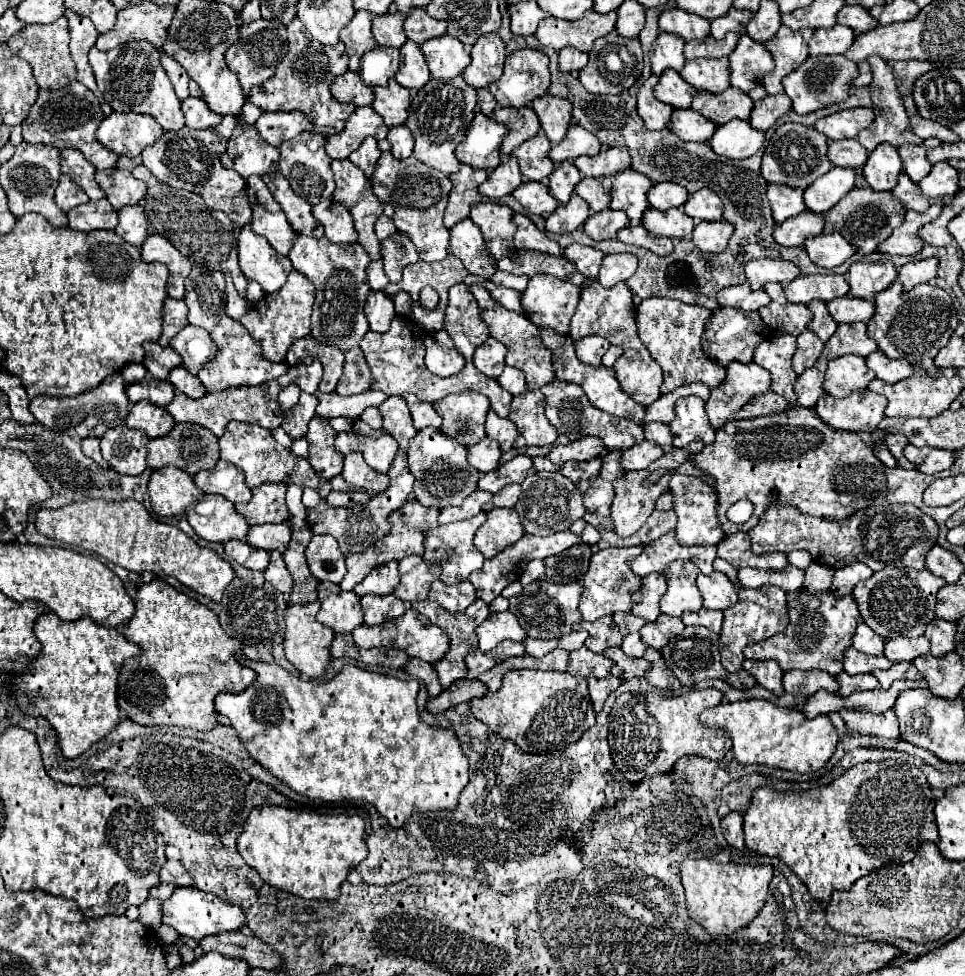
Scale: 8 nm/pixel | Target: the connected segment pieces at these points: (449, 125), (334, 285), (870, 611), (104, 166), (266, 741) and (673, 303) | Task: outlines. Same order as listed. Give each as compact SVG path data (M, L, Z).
M462 76L452 80L428 80L424 88L416 92L410 104L410 114L406 126L410 128L416 146L414 156L420 162L426 162L432 168L438 168L444 174L454 174L460 170L460 162L454 154L454 148L466 136L466 130L474 118L476 108L476 90L470 88Z
M296 236L294 246L288 252L292 266L302 272L316 286L316 302L312 312L312 336L322 344L338 346L344 356L344 372L336 386L336 392L342 396L352 396L370 390L370 372L366 366L366 358L360 350L360 340L368 332L368 322L364 314L364 302L370 292L366 268L370 264L370 256L364 248L356 244L334 244L328 238L308 238Z
M886 566L880 572L874 572L868 580L862 580L854 586L854 598L858 602L864 622L882 638L900 638L900 636L920 636L926 622L932 622L936 594L944 586L942 578L926 570L902 570Z
M72 82L58 90L40 90L38 100L30 108L26 120L22 122L22 138L30 144L48 144L48 146L70 146L80 150L96 170L110 170L116 168L118 154L102 146L94 132L98 128L98 122L102 122L104 114L100 110L98 98L86 90L80 82Z
M248 660L250 668L256 672L256 680L242 692L238 694L230 694L230 692L220 692L214 698L214 706L216 712L220 716L226 716L230 720L230 726L236 730L238 738L242 740L242 744L246 746L246 750L250 752L250 756L268 772L272 772L280 782L284 782L286 786L292 788L294 784L294 792L296 794L304 794L308 798L320 798L324 802L336 802L336 800L364 801L370 802L376 806L376 810L388 820L388 824L392 828L398 828L404 824L406 818L410 818L412 812L428 812L428 810L450 810L458 804L458 794L462 792L462 788L468 784L468 760L462 754L460 742L454 738L454 730L450 728L434 728L428 726L420 720L418 710L416 710L416 692L418 692L418 682L416 680L398 680L380 672L370 672L370 670L362 670L358 666L350 666L346 664L332 680L328 682L316 682L316 680L300 680L298 676L292 676L290 672L286 672L284 668L278 668L274 664L266 664L266 662L254 662Z
M646 298L638 306L638 334L644 346L648 348L650 356L658 362L658 366L664 372L664 384L660 386L662 394L670 392L682 384L702 382L708 388L720 386L724 374L724 366L718 366L714 360L706 356L702 350L702 334L704 324L710 318L710 310L702 306L688 306L678 300L666 300L666 298Z

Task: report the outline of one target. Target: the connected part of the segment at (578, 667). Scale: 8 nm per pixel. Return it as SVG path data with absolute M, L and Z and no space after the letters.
M580 648L580 650L574 650L570 652L570 662L568 662L568 668L566 672L572 674L572 676L594 676L594 678L606 678L610 674L610 668L612 664L608 662L606 656L602 654L594 654L586 648Z

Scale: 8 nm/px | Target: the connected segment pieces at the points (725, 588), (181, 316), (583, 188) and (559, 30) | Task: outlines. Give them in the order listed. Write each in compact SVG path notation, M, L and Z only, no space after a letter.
M712 572L708 576L700 574L698 576L698 588L704 598L706 608L718 608L726 610L738 602L738 592L734 590L732 582L728 580L726 574L722 572Z
M166 298L164 310L162 310L162 336L158 340L160 346L168 346L174 334L178 334L184 326L188 326L186 318L186 304L182 300Z
M602 176L602 178L582 178L574 192L580 198L584 198L594 212L600 212L600 210L608 208L608 204L610 204L612 180L608 176Z
M588 10L576 22L550 16L540 22L536 30L536 38L544 46L554 50L572 46L572 48L578 48L580 52L590 52L594 46L594 40L612 32L614 24L616 24L616 12L598 14L594 10Z

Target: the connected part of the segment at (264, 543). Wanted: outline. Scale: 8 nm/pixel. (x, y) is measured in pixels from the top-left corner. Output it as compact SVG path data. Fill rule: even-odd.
M286 522L282 524L262 524L262 526L250 526L246 542L254 548L264 548L268 552L276 550L284 554L288 542L290 542L290 528Z

